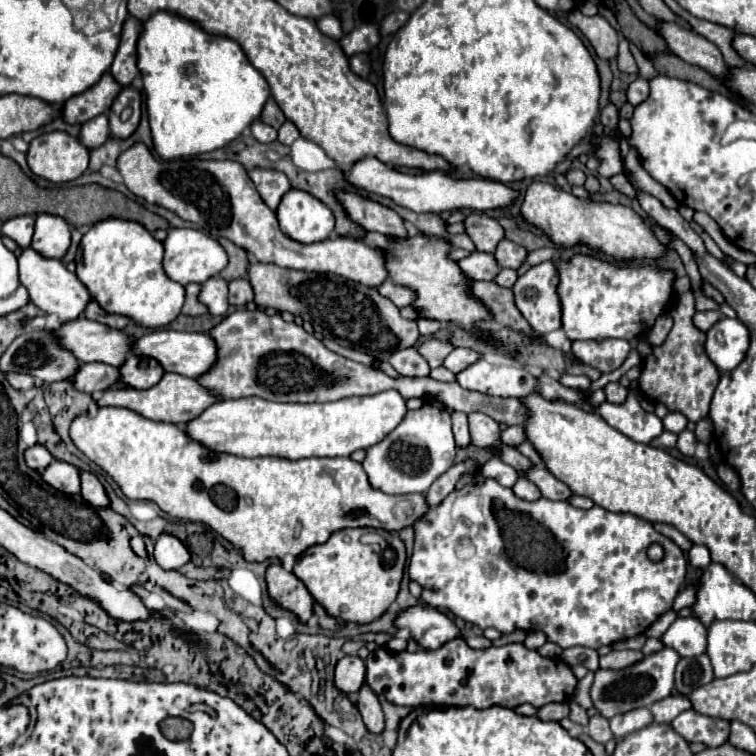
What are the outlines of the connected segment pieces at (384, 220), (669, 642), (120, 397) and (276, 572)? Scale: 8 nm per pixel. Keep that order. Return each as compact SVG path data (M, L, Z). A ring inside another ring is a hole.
M339 192L339 200L343 202L349 218L355 224L363 226L365 230L379 232L391 240L409 238L403 218L397 212L393 212L391 208L365 200L359 194L351 194L351 192Z
M693 616L677 618L661 636L661 642L679 656L699 656L707 648L707 630Z
M165 374L159 384L155 384L153 388L147 390L133 390L133 388L115 388L115 390L105 390L103 396L97 400L97 406L121 406L121 408L129 408L137 414L141 414L147 420L155 420L155 422L171 422L171 424L185 424L193 418L197 418L205 408L209 408L211 404L215 404L219 398L201 388L197 384L197 380L187 378L187 376L179 376L179 374Z
M271 564L265 580L269 598L281 608L293 612L301 624L313 616L313 596L293 572L287 572L281 564Z

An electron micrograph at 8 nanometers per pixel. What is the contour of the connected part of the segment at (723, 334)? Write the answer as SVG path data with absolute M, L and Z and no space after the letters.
M737 318L719 320L709 332L705 352L719 372L729 372L745 358L749 348L749 330Z

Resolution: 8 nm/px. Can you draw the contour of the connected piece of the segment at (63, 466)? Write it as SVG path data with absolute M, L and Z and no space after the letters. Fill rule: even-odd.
M53 460L45 472L41 472L41 476L47 484L63 494L79 494L79 470L73 464Z

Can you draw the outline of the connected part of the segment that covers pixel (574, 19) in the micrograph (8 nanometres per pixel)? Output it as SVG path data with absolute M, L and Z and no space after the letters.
M571 10L567 18L573 26L577 26L583 32L583 36L589 40L589 44L593 46L595 54L601 60L611 60L617 56L617 44L619 44L617 32L603 16L585 16L579 10Z

